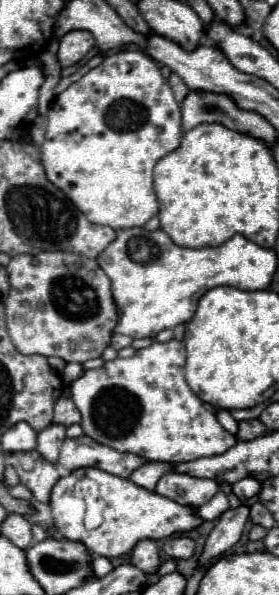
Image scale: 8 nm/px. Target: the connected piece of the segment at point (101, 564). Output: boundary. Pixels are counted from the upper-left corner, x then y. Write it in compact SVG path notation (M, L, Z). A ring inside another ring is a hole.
M93 556L93 570L95 570L95 576L101 578L101 576L107 576L113 570L113 564L109 562L109 558Z

